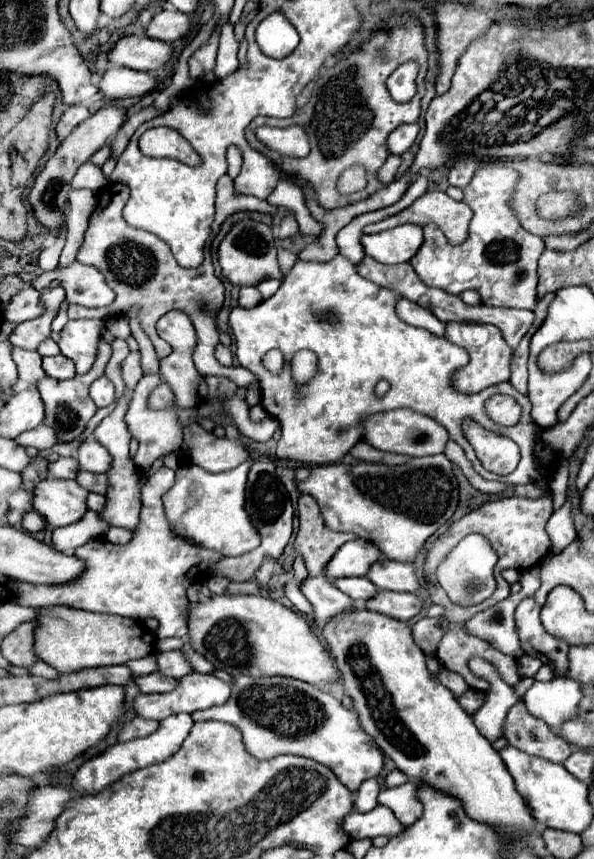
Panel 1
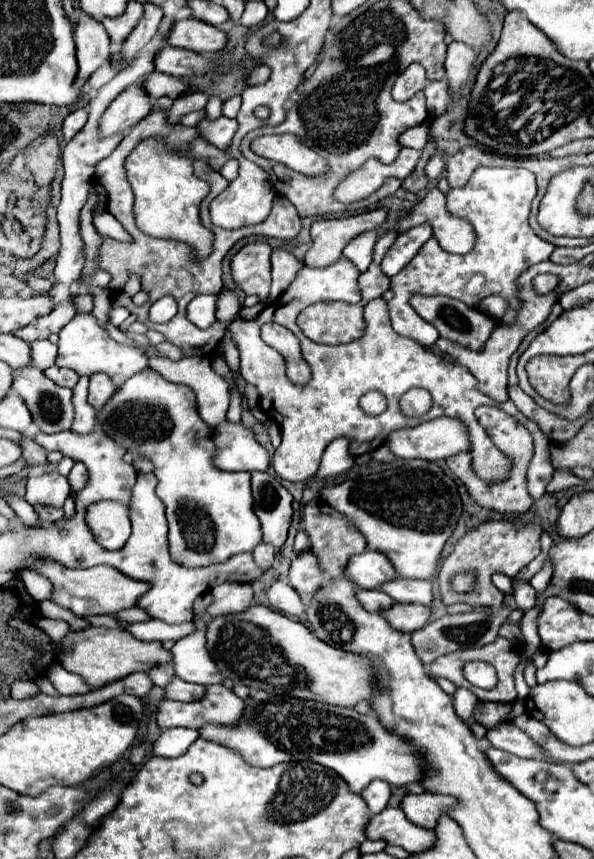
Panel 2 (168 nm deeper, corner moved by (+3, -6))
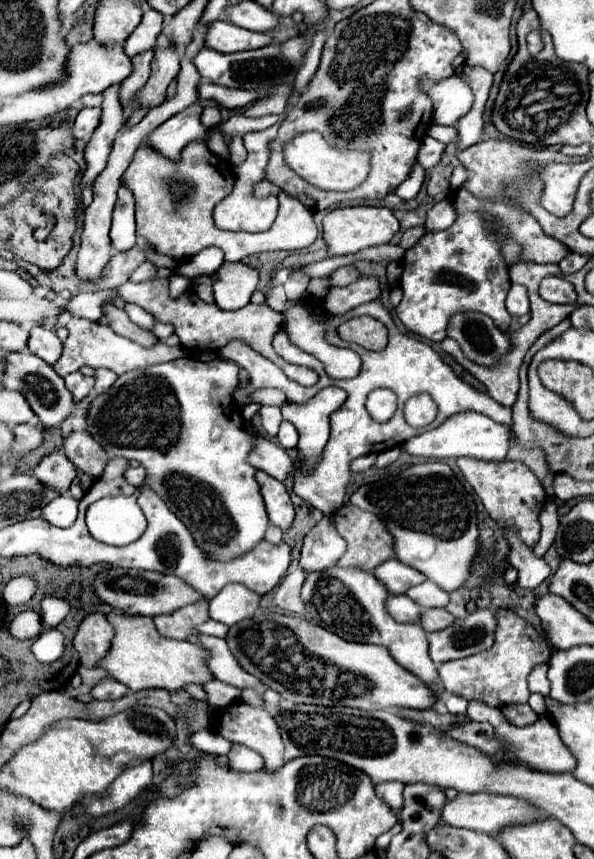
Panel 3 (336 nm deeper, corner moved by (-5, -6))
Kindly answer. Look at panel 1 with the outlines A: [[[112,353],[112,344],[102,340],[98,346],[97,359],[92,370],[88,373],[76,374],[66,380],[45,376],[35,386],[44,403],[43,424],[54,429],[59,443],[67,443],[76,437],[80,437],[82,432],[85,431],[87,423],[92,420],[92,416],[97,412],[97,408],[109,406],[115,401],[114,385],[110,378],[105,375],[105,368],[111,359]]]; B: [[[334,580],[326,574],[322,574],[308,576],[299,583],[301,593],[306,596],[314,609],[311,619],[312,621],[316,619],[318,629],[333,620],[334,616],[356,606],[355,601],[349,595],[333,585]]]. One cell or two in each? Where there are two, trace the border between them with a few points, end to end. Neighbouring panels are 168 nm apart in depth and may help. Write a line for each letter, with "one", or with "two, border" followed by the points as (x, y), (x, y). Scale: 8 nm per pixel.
A: two, border (104, 374), (102, 373), (88, 387), (89, 396), (97, 407)
B: one

